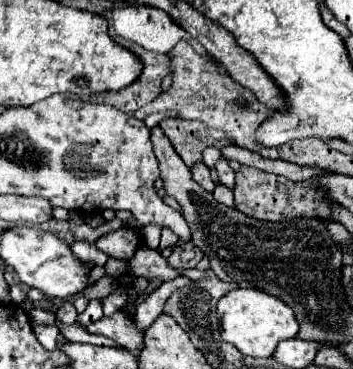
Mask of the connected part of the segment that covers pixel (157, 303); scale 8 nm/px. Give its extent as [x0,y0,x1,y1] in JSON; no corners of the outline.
[134,276,193,330]

